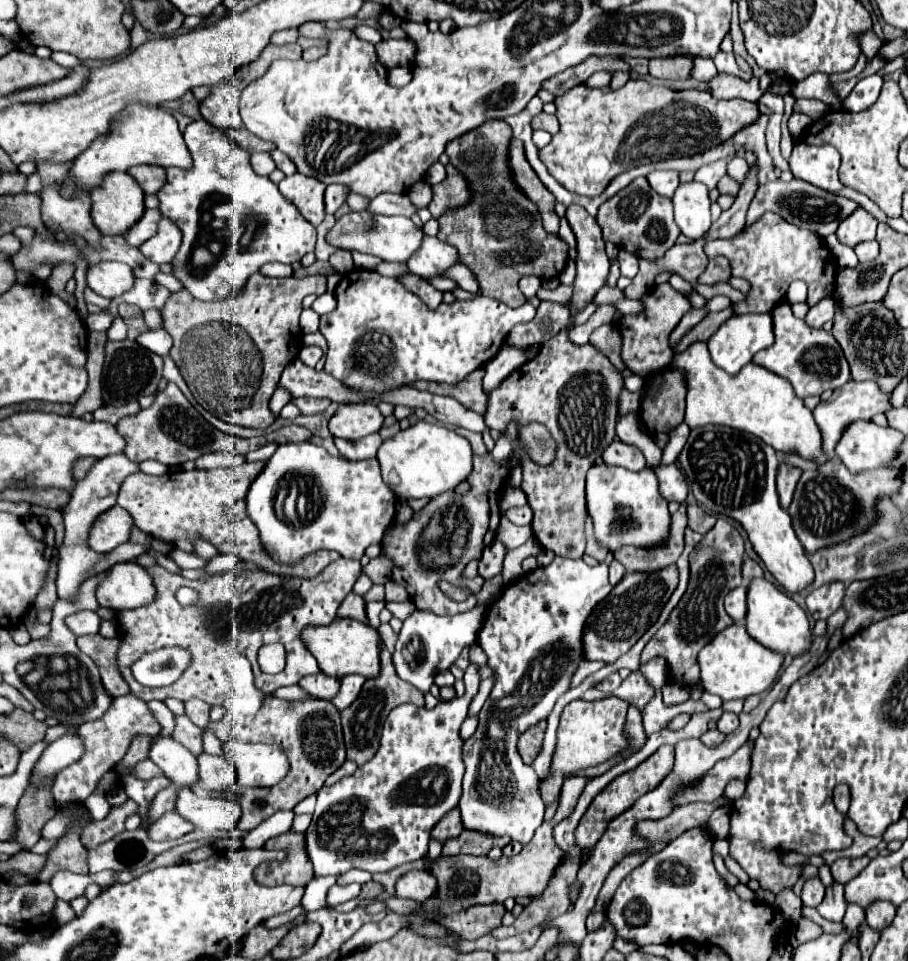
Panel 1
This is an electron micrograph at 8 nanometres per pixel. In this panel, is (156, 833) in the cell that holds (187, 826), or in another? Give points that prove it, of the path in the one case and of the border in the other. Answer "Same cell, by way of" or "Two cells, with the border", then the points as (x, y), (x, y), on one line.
Same cell, by way of (171, 829)

